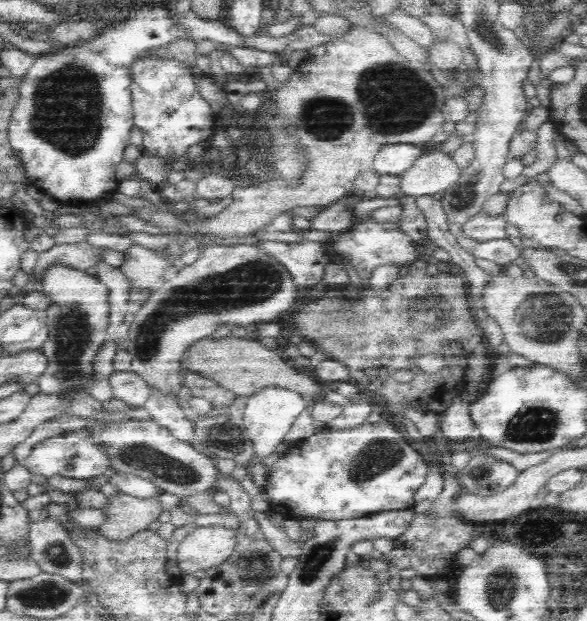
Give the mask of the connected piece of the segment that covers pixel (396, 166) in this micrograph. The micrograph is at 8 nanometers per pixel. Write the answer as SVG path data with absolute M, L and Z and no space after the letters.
M412 143L387 144L373 164L379 176L400 176L422 156L421 146Z

